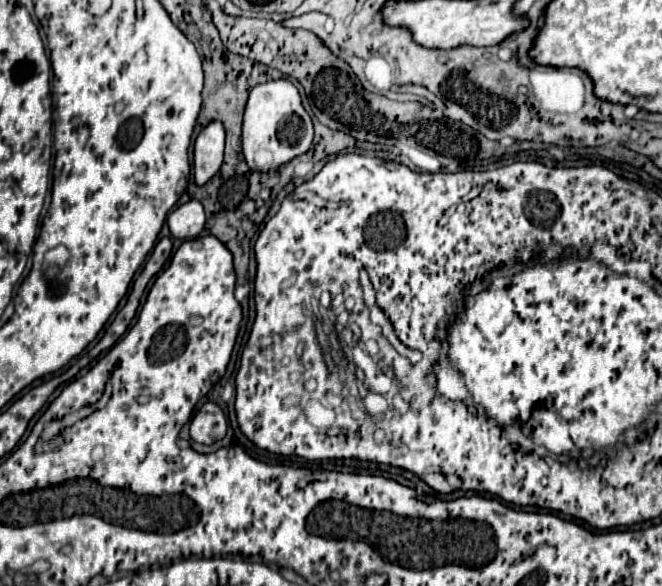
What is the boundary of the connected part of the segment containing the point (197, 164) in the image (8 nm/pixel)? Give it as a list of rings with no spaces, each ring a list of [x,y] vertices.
[[[209,122],[195,140],[193,150],[193,176],[199,186],[209,182],[223,164],[225,130],[221,122]]]

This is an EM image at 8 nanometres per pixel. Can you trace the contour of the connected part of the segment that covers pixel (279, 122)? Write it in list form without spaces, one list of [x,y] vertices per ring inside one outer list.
[[[279,78],[257,84],[249,92],[249,100],[243,116],[241,148],[251,170],[267,172],[277,170],[281,164],[301,156],[313,142],[313,122],[301,104],[301,96],[293,82]]]

